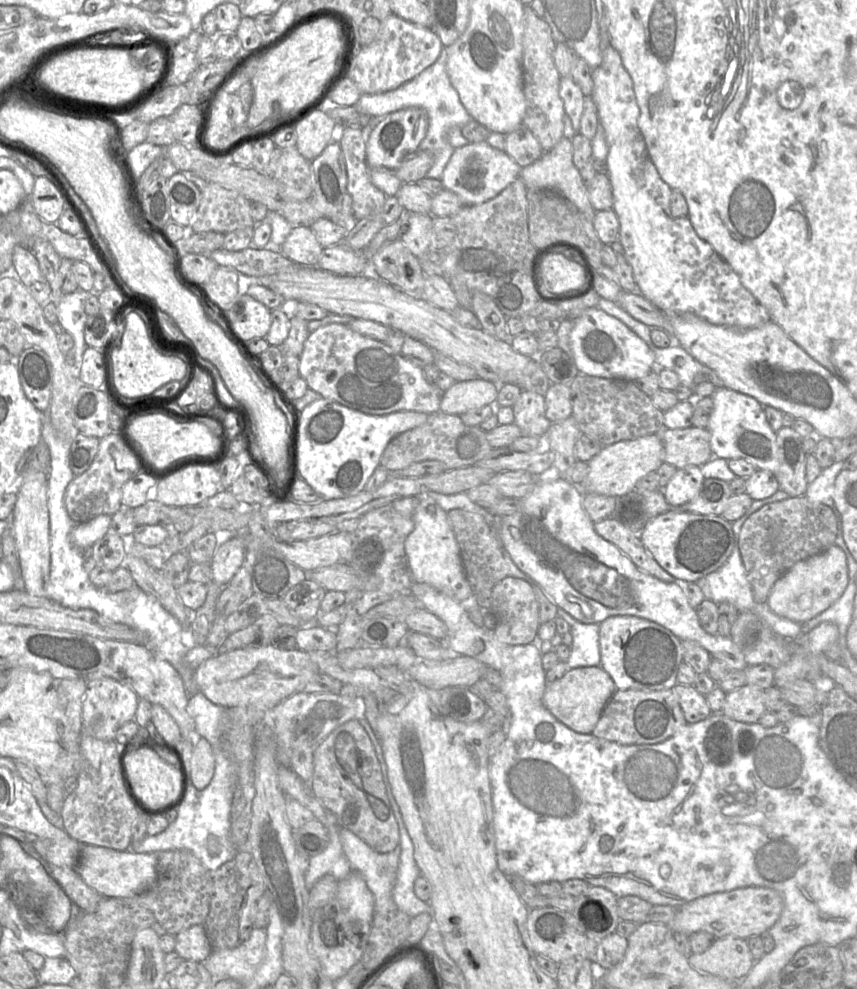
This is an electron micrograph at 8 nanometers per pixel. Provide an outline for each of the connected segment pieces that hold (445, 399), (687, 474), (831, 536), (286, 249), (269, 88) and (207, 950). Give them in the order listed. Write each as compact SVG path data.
M483 379L455 382L444 392L441 398L440 411L459 416L468 411L490 405L497 401L498 392L503 385Z
M687 466L677 469L661 491L669 504L681 506L698 494L704 479L699 466Z
M805 495L764 505L743 523L739 549L753 598L767 602L775 582L795 563L815 556L835 544L837 520L827 505L811 503Z
M299 225L293 226L280 252L297 265L316 266L323 249L310 226Z
M319 19L313 23L302 26L298 29L290 38L288 38L283 44L276 47L273 50L264 52L254 58L249 63L240 64L222 83L222 85L216 90L216 92L209 99L205 118L202 128L202 136L205 140L206 145L212 150L223 150L228 147L233 141L240 138L241 136L254 133L256 131L268 128L274 125L276 122L282 120L288 115L296 112L304 105L312 101L320 92L323 84L327 81L327 79L331 76L335 68L336 59L341 50L341 38L338 26L330 19Z
M193 925L175 936L174 951L183 960L203 962L213 952L204 925Z

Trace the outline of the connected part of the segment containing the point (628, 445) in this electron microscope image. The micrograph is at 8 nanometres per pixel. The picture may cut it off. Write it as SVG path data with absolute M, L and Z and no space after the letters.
M657 434L625 440L605 446L589 464L589 472L580 485L583 493L594 493L625 498L635 490L636 483L650 472L655 472L664 462L664 447Z

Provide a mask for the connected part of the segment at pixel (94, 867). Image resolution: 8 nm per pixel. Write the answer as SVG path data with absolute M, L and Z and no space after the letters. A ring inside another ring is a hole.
M82 844L76 865L84 883L102 897L129 899L150 889L158 879L156 853L135 853Z

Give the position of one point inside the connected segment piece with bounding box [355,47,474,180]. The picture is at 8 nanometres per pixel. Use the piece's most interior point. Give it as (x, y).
(431, 90)

